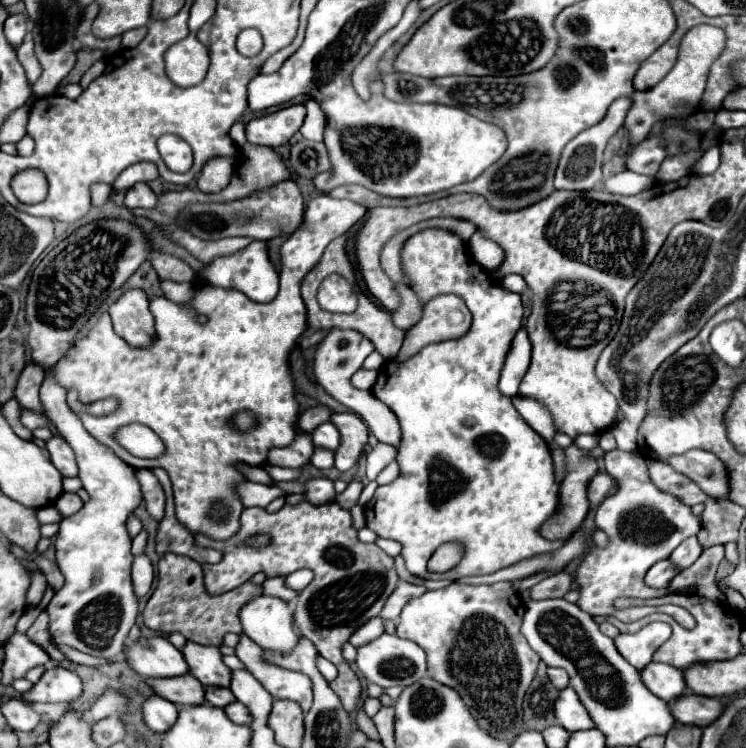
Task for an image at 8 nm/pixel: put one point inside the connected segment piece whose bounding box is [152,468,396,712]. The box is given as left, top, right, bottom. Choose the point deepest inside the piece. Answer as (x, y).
(351, 579)

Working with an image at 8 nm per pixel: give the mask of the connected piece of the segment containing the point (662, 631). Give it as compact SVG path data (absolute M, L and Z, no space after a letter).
M652 622L636 634L618 634L614 638L614 644L616 644L618 652L636 670L640 670L652 660L652 654L670 638L670 634L672 634L672 630L668 624Z

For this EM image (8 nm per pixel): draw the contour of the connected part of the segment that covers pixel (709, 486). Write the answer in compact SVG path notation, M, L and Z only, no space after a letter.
M692 450L680 456L670 456L666 460L676 472L686 474L690 480L694 480L708 496L714 498L726 498L728 496L728 474L726 468L712 456L712 452L700 452Z

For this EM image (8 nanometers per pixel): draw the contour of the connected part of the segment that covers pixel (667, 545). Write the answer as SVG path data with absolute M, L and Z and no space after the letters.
M612 450L604 456L604 466L606 472L618 482L618 490L612 496L604 498L594 516L596 526L608 534L608 544L604 548L592 546L584 554L584 560L578 564L574 576L580 592L576 604L590 616L614 614L612 602L620 596L654 598L674 594L676 590L670 588L646 586L644 576L652 568L652 564L668 558L682 540L698 534L700 530L700 518L690 512L690 506L654 486L648 476L646 458L642 454L638 454L636 450Z

